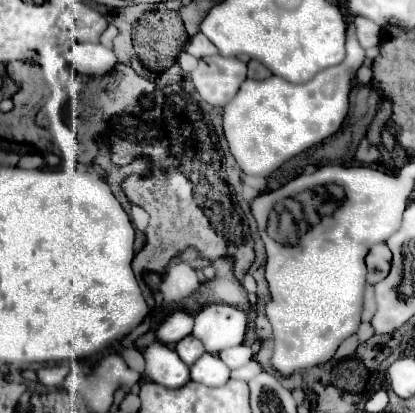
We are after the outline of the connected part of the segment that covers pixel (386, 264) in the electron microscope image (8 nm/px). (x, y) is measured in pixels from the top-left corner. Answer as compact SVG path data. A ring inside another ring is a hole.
M376 244L370 248L368 256L366 256L366 268L368 268L368 284L376 284L380 282L390 268L390 260L392 260L392 252L388 250L386 244Z

